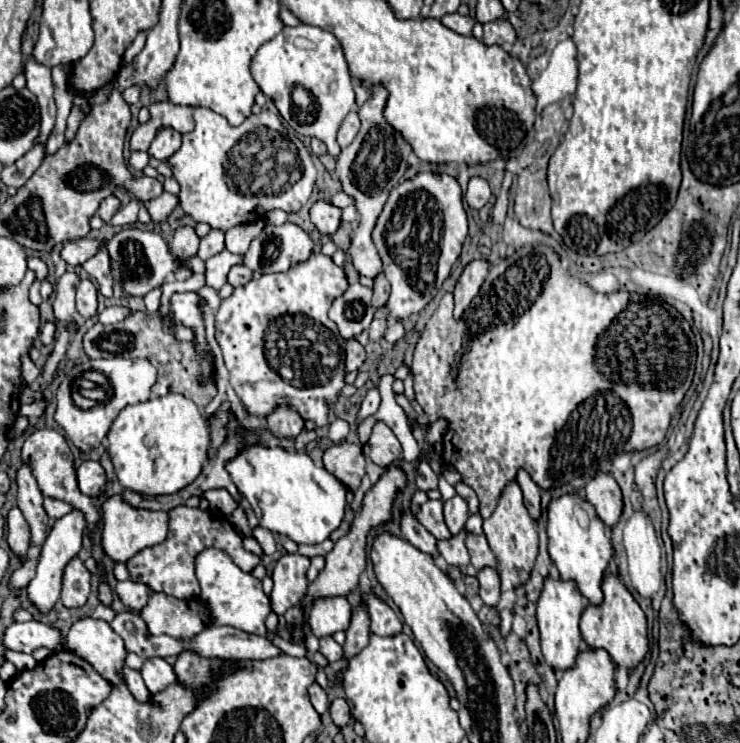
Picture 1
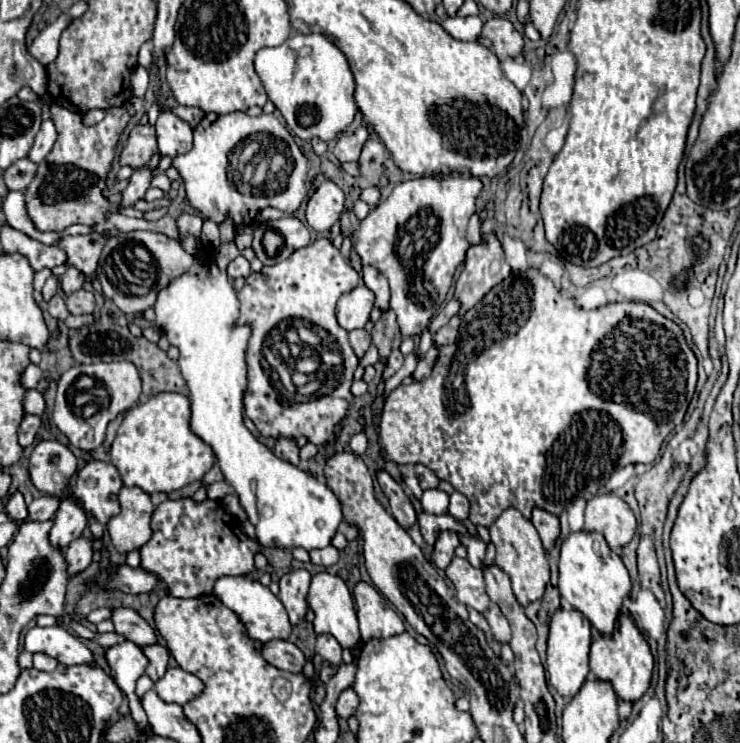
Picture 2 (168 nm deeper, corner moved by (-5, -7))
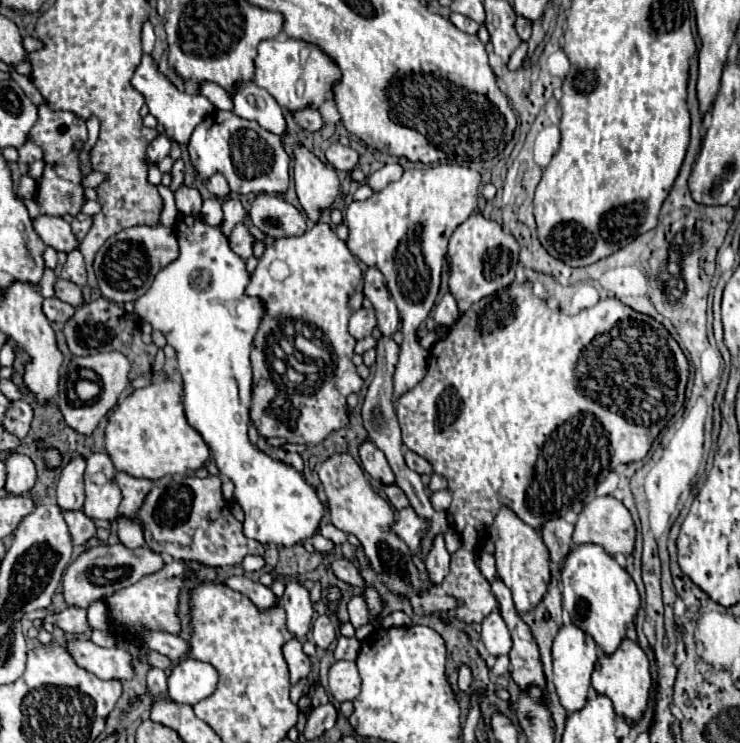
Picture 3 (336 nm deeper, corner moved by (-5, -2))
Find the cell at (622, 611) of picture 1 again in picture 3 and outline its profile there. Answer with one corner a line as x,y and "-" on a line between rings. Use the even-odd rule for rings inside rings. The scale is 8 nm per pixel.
623,638
621,646
613,654
599,656
595,670
593,670
593,688
599,694
605,694
611,702
617,714
621,714
629,722
637,722
643,716
643,710
647,706
649,688
651,688
651,672
649,672
649,658
639,648
637,642

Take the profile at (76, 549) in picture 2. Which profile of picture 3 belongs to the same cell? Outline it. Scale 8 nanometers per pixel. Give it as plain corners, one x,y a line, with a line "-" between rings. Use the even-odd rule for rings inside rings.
67,512
63,516
65,516
65,522
69,526
69,534
71,534
75,546
81,546
89,538
95,536
95,524
93,524
93,520
87,518
83,512

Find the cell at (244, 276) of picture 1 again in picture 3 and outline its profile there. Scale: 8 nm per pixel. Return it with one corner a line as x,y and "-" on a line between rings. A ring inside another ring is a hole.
243,222
233,228
233,232
229,236
229,246
243,260
253,256
253,236
249,234
249,230
247,230
247,226

